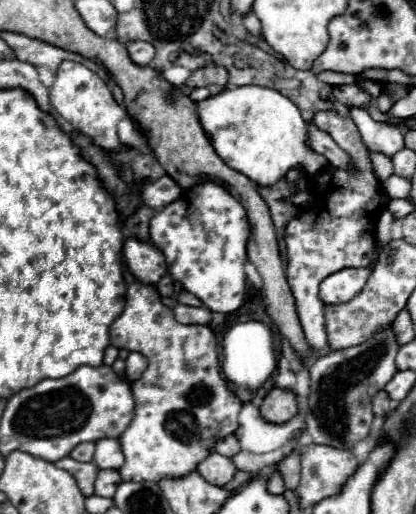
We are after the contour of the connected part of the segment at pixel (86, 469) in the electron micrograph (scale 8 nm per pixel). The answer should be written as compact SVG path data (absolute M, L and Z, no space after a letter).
M65 457L65 459L59 459L55 465L69 471L77 479L81 493L93 493L93 481L99 473L99 467L95 463L79 463L71 457Z

